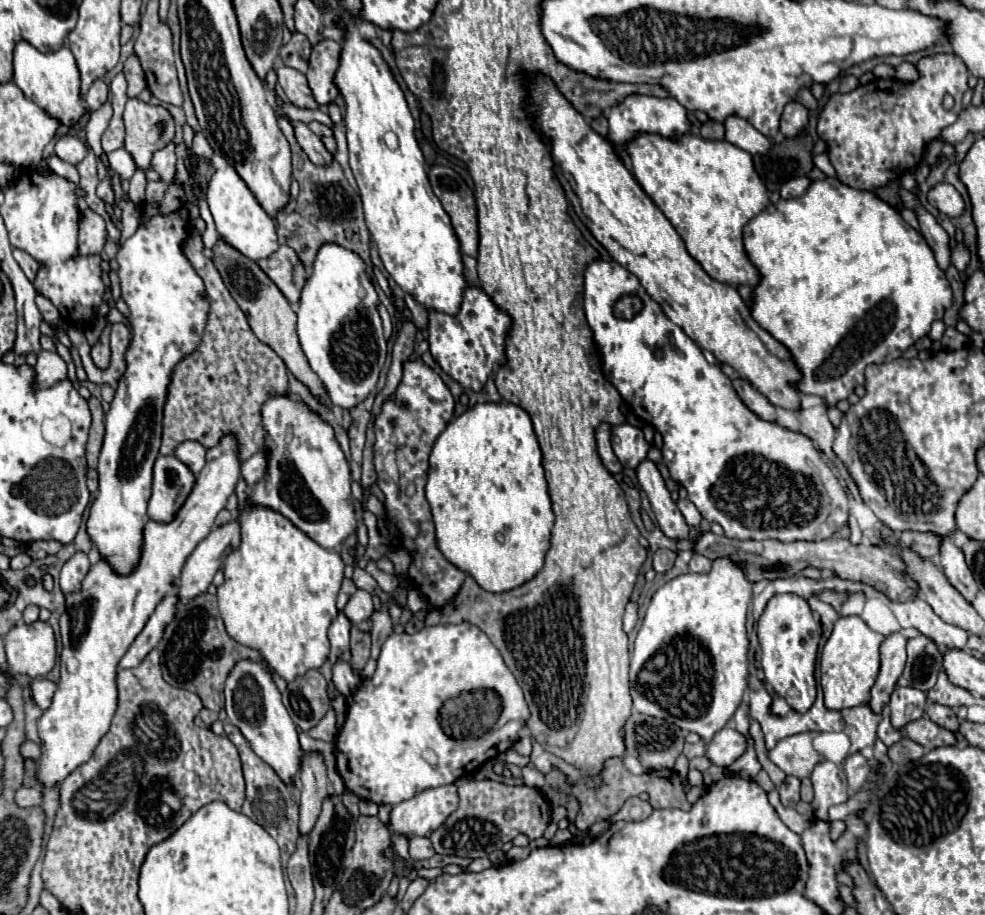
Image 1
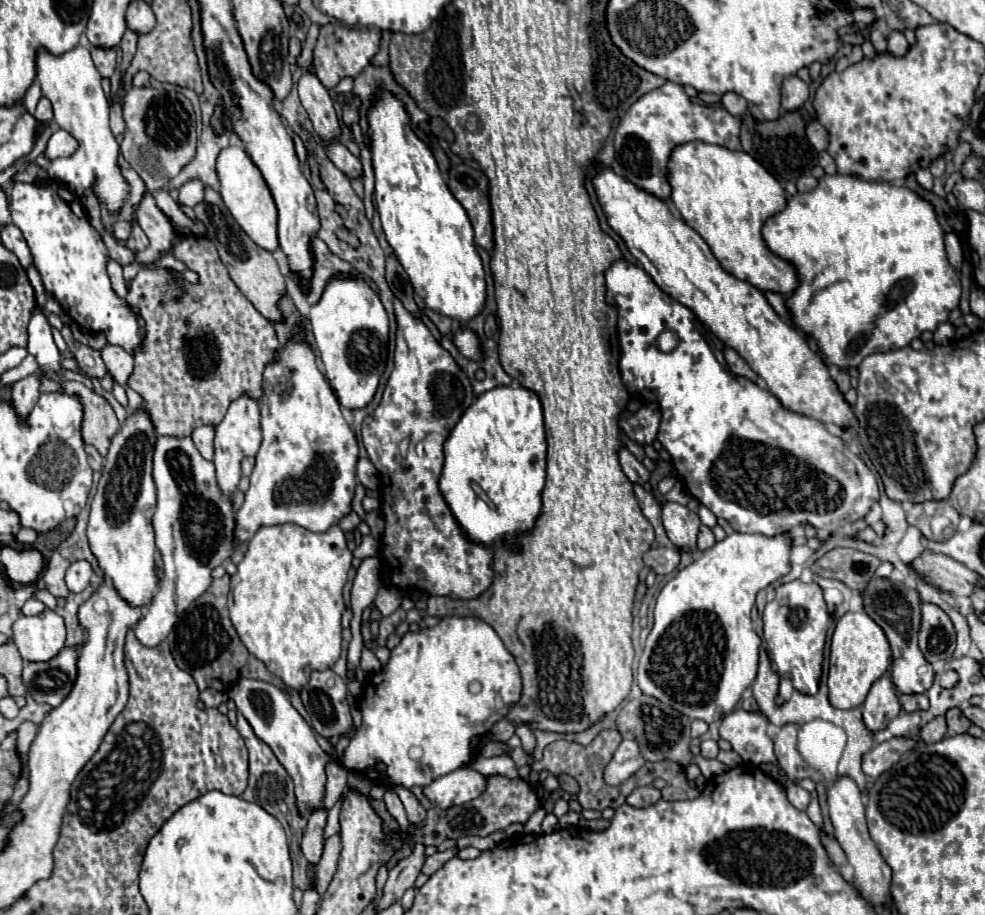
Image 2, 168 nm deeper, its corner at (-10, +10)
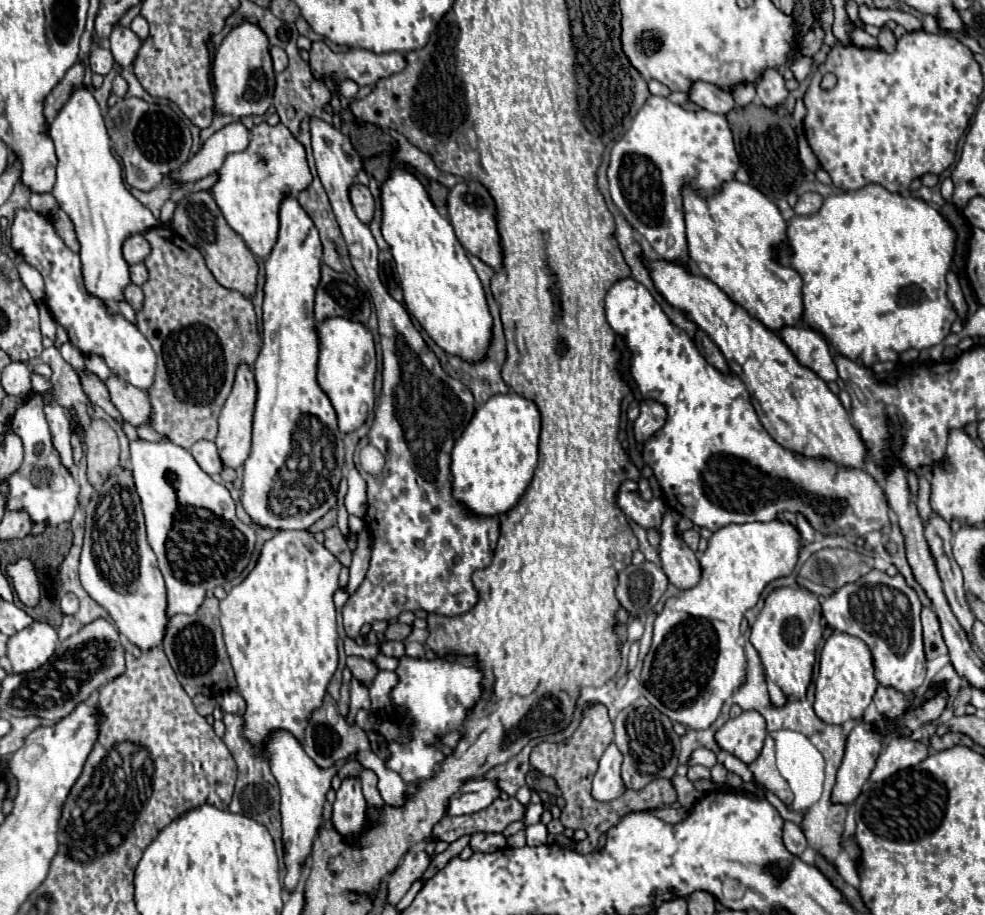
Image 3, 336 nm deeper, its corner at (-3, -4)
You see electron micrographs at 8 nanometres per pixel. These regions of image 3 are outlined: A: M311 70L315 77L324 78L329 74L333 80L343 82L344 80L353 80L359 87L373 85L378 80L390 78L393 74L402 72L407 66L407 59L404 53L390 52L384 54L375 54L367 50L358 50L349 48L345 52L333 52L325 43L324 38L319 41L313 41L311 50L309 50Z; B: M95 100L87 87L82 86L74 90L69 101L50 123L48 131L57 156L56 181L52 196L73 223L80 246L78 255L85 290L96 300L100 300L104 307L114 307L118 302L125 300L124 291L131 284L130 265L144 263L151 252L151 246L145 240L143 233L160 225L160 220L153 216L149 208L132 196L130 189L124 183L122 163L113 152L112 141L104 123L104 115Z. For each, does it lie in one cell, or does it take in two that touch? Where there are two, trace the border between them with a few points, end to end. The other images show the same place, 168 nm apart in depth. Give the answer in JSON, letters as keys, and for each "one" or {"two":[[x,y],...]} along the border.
{"A":"one","B":{"two":[[142,235],[140,233],[133,234],[121,248],[122,256],[130,264]]}}

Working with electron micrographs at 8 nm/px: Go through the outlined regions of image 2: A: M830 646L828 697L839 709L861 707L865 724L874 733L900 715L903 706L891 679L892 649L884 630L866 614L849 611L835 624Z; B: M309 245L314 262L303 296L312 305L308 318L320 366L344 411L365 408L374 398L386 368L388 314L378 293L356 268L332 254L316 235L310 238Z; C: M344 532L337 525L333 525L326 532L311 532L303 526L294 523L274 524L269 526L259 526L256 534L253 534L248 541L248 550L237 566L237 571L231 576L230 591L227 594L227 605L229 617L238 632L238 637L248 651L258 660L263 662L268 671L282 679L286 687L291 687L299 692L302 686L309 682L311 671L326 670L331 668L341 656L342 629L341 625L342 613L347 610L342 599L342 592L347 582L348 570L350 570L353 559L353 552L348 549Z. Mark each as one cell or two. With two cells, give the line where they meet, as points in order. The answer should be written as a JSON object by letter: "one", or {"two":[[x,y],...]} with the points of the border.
{"A":{"two":[[888,671],[869,687],[861,706]]},"B":{"two":[[359,275],[334,273],[325,283],[320,297],[312,305]]},"C":"one"}

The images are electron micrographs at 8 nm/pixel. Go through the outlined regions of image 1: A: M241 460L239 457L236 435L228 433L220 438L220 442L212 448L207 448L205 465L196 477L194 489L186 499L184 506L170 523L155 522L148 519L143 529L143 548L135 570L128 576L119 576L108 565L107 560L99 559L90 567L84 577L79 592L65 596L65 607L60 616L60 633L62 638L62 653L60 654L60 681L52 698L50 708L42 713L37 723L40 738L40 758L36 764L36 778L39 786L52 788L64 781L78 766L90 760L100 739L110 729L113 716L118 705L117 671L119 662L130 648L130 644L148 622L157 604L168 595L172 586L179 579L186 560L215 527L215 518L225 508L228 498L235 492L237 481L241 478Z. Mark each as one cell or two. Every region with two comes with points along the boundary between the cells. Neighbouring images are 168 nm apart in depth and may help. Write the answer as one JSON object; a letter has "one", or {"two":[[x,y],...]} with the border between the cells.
{"A":"one"}

